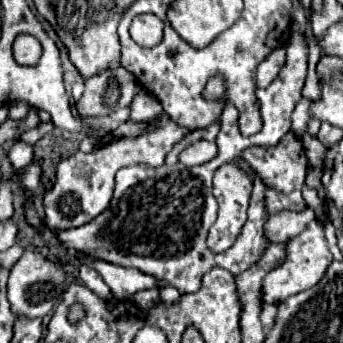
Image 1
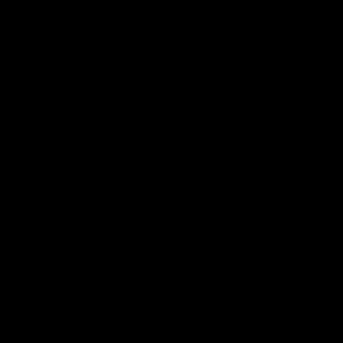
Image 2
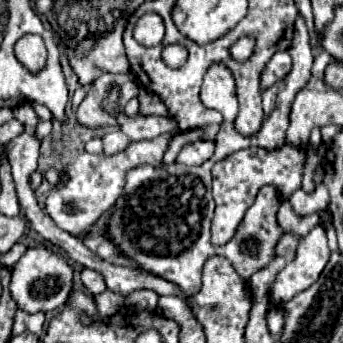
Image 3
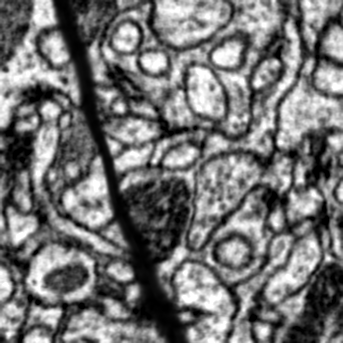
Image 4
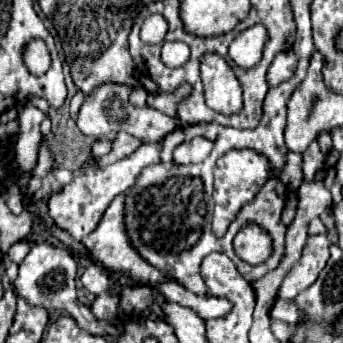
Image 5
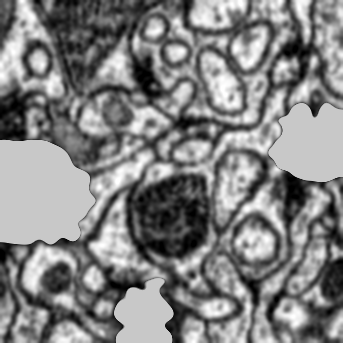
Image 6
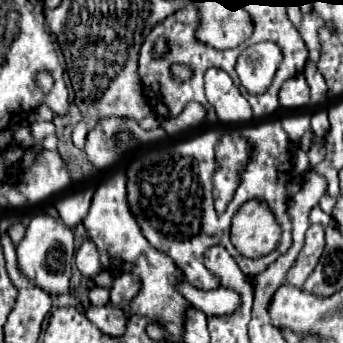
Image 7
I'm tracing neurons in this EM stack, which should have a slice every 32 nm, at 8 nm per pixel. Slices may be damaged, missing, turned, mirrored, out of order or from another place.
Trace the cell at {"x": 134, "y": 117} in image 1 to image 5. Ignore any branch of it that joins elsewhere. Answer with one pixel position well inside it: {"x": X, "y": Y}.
{"x": 165, "y": 104}

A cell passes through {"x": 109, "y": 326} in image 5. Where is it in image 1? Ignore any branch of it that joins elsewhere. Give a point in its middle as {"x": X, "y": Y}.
{"x": 33, "y": 285}

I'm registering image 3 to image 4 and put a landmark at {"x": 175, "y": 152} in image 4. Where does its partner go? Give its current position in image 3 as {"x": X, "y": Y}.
{"x": 187, "y": 148}

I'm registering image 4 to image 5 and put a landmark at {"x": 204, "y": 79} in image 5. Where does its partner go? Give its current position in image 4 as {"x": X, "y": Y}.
{"x": 188, "y": 84}

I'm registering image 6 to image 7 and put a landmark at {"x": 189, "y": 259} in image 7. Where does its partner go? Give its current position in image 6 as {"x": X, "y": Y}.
{"x": 192, "y": 270}

